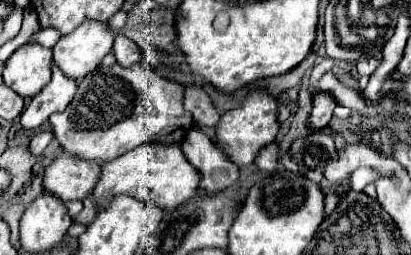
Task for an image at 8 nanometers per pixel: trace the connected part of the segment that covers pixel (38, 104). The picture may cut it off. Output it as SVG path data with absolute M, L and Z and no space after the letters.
M53 63L50 84L32 98L32 102L20 116L20 124L28 130L38 128L44 120L48 120L50 114L62 112L72 102L72 96L76 96L76 90L78 82L64 76L64 72Z

